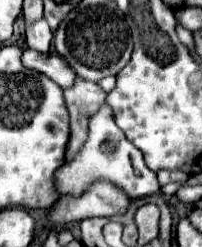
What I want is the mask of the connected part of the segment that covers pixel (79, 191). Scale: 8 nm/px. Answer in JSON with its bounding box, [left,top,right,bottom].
[54,105,160,199]

